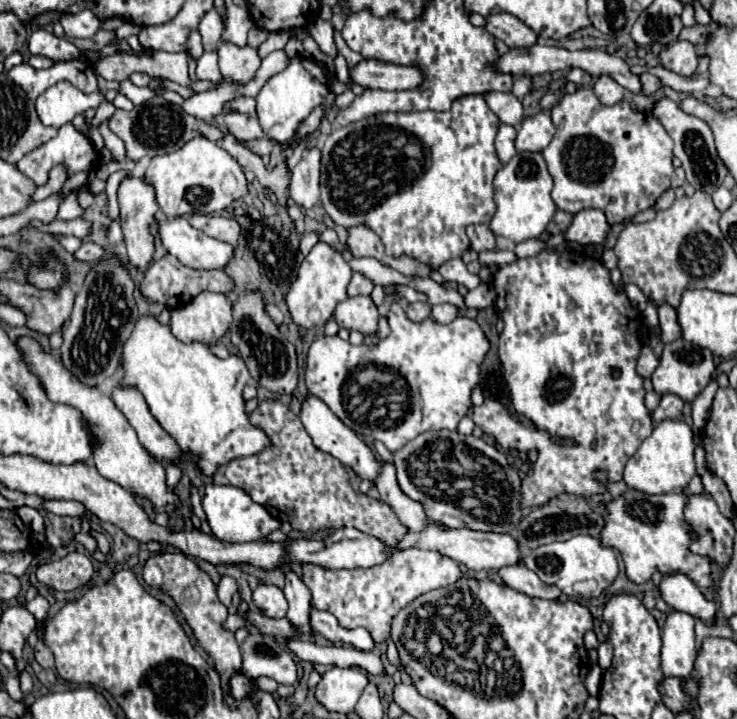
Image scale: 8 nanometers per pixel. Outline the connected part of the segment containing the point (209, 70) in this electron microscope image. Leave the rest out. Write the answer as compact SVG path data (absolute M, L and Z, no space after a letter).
M204 53L198 59L196 75L198 75L198 79L210 79L214 83L222 83L222 73L218 69L218 55L216 53Z

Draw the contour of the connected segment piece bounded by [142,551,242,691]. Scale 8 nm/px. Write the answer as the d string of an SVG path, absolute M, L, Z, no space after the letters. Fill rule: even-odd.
M162 551L162 553L152 555L146 561L146 565L142 569L142 577L144 577L148 587L160 589L162 593L166 593L174 599L174 603L182 611L186 623L194 631L194 637L196 637L198 645L214 659L216 671L222 675L224 689L228 691L230 677L242 669L242 655L240 655L240 647L234 639L234 633L224 627L224 621L228 617L228 609L218 601L216 585L212 583L210 575L204 573L192 557L188 557L180 551L178 553Z

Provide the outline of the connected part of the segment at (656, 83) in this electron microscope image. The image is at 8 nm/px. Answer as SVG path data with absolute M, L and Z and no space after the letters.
M642 73L642 75L640 75L640 83L642 83L640 93L644 93L644 95L650 95L650 93L654 93L656 89L662 87L660 79L654 77L654 75L650 75L650 73Z

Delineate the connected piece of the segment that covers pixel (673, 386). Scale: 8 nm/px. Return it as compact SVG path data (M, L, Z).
M678 339L674 343L666 343L662 357L660 357L660 365L658 369L652 373L652 383L654 383L654 391L658 395L664 393L676 393L680 395L684 401L692 401L710 381L712 373L714 373L714 355L698 345L692 345L684 339Z

